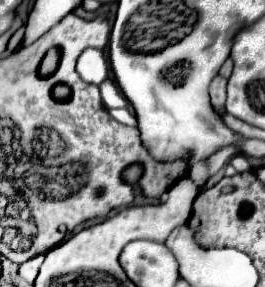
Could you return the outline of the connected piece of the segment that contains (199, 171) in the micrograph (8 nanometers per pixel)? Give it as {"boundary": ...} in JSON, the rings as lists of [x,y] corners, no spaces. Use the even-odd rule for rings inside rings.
{"boundary":[[[208,158],[200,160],[200,162],[196,162],[196,164],[192,166],[192,170],[190,170],[190,180],[194,182],[196,190],[200,190],[200,188],[206,184],[206,180],[208,180]]]}

